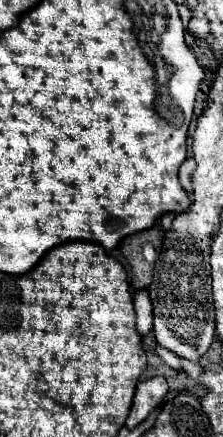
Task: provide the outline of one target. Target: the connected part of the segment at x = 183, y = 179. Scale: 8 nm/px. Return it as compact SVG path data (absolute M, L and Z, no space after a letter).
M188 158L182 166L180 166L180 184L182 188L192 194L192 170L196 168L196 162L192 158Z

